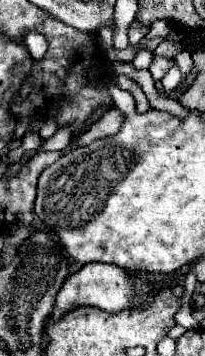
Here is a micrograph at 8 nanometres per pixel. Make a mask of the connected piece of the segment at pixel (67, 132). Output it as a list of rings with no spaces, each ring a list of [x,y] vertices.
[[[65,125],[39,147],[36,153],[45,151],[61,151],[66,148],[73,136],[70,126]]]

